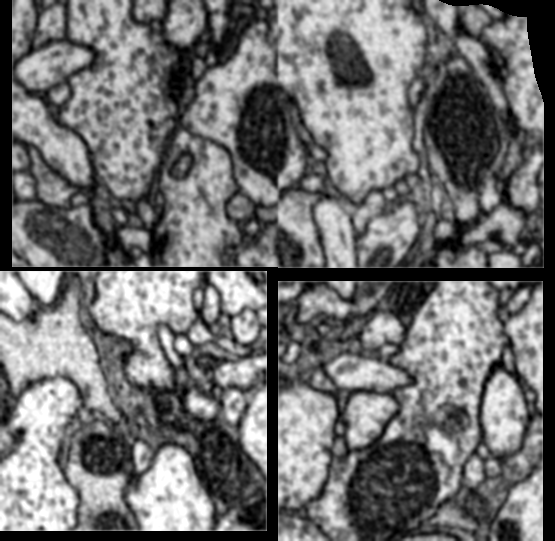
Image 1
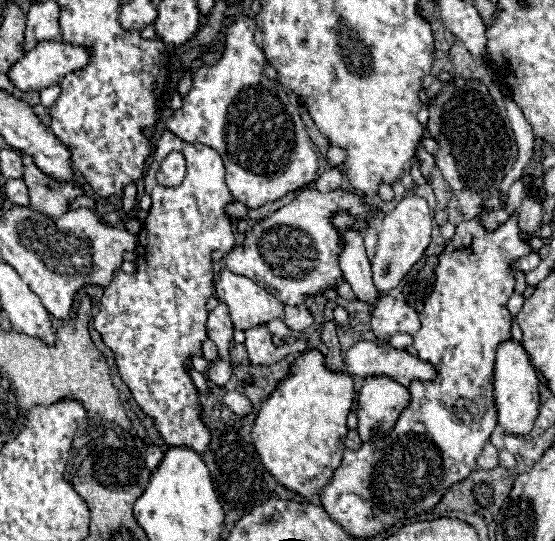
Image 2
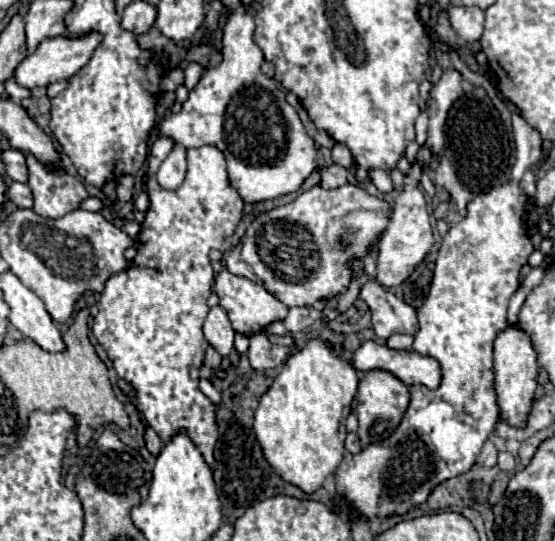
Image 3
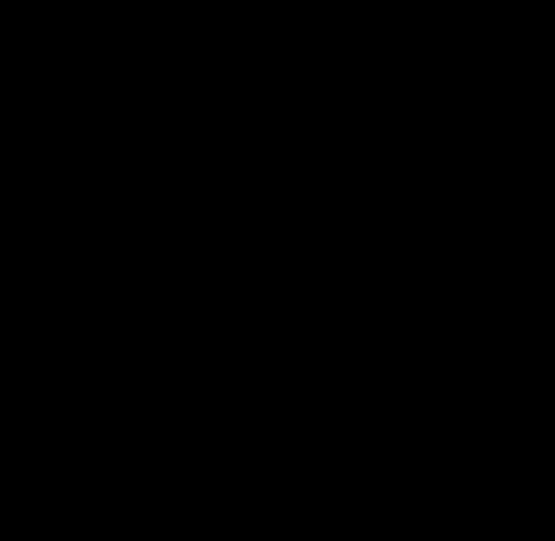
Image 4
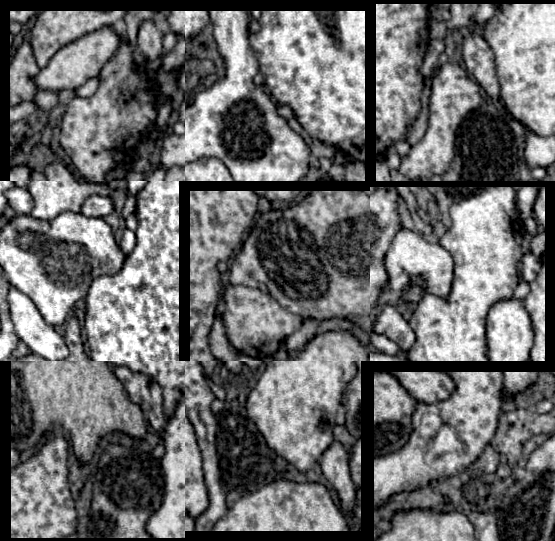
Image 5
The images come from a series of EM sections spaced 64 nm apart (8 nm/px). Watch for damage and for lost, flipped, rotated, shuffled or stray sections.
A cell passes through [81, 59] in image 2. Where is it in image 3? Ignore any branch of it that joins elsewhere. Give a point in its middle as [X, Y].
[58, 58]

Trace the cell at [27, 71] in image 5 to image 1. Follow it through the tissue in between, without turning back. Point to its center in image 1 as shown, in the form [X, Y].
[16, 39]

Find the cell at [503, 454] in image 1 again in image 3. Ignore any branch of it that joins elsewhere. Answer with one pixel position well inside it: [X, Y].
[516, 363]

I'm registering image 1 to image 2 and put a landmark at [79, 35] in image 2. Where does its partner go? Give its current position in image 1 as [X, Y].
[90, 31]

